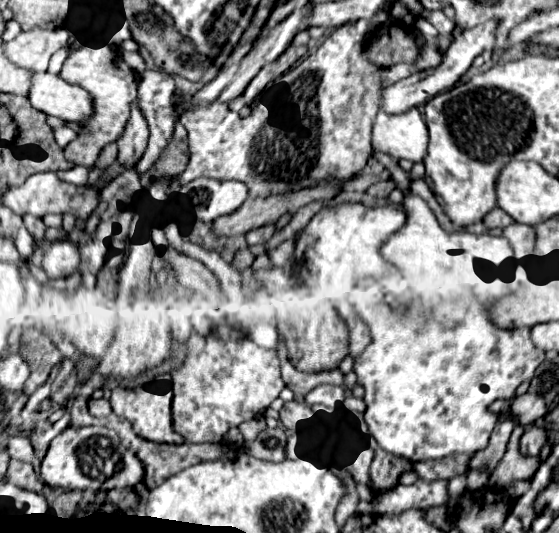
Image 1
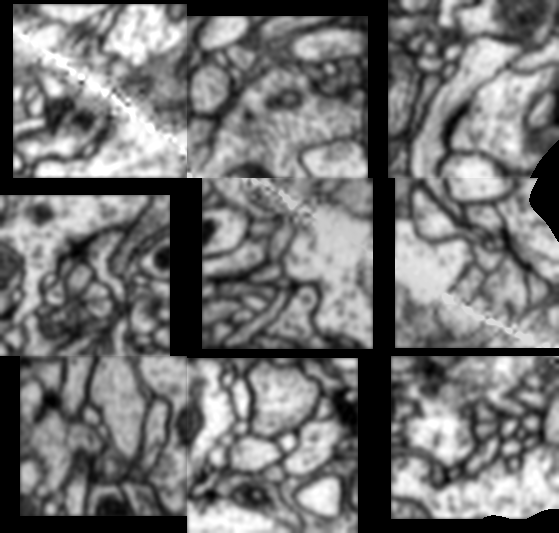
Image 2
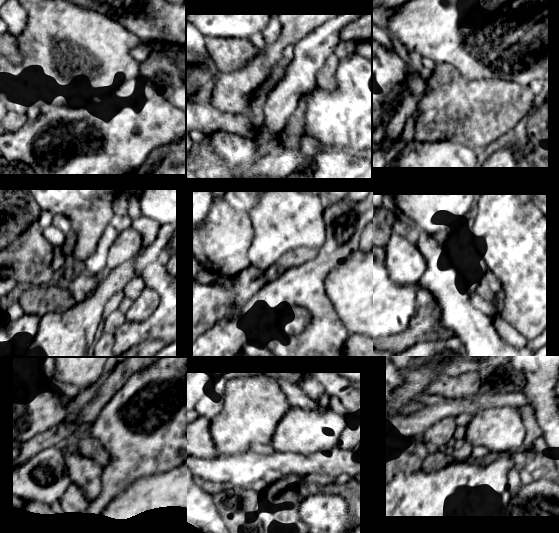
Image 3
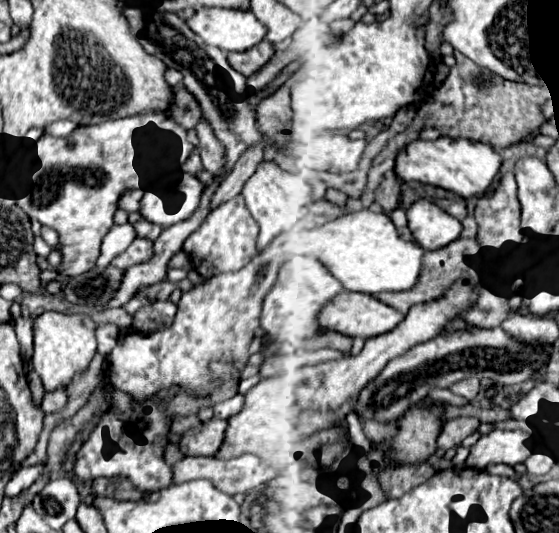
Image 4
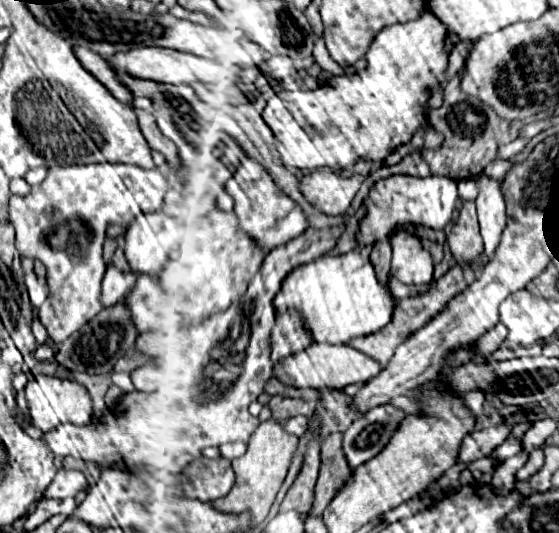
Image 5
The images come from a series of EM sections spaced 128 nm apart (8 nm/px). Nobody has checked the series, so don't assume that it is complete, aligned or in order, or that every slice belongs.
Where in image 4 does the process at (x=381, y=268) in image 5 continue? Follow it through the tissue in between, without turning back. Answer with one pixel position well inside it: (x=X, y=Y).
(x=388, y=194)

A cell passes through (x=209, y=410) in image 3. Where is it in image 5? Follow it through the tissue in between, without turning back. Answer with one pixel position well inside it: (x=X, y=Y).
(x=228, y=452)

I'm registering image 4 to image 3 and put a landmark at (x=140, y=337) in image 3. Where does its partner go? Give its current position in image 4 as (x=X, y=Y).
(x=156, y=347)

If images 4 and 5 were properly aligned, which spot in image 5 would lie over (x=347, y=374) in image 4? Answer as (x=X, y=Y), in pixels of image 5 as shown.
(x=345, y=419)

